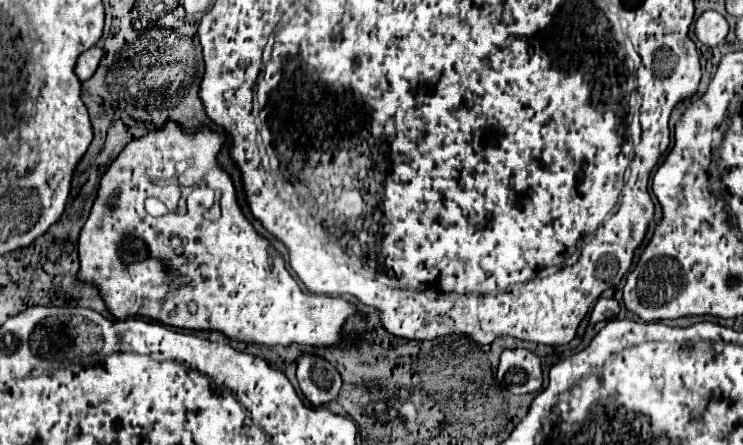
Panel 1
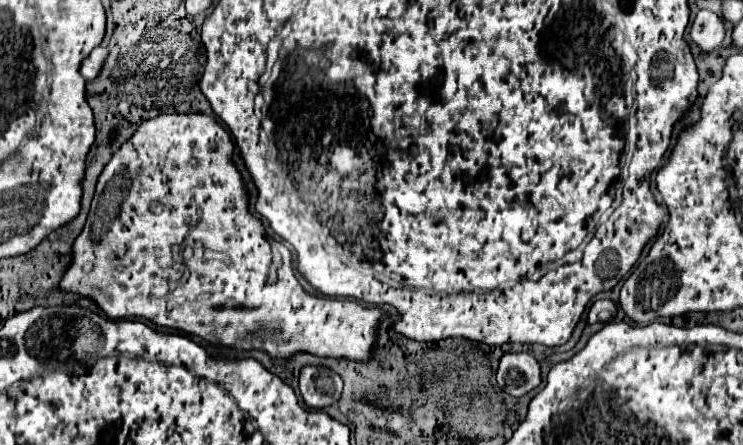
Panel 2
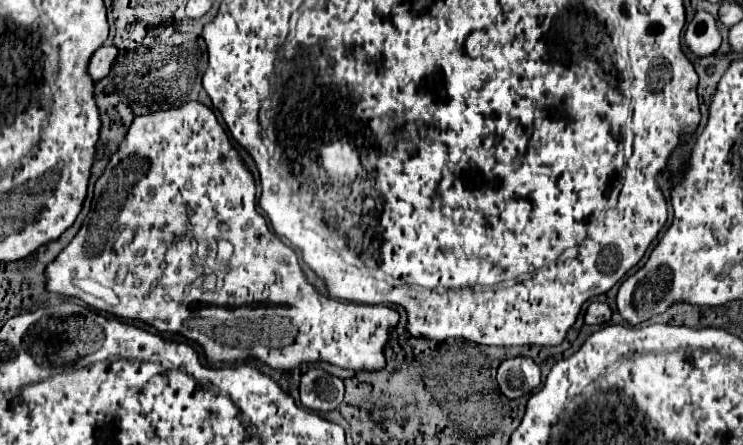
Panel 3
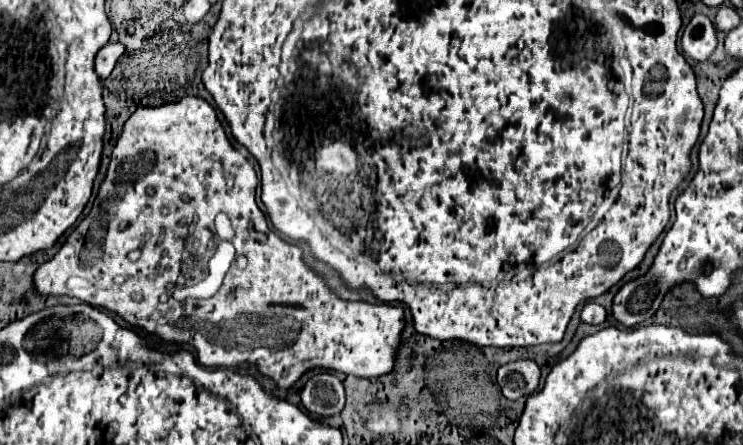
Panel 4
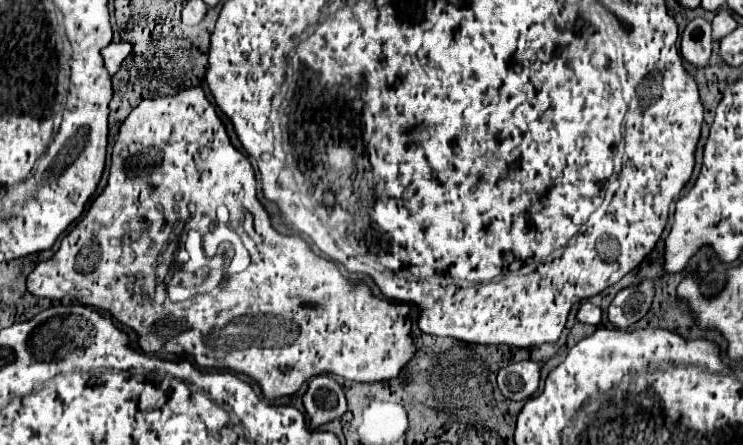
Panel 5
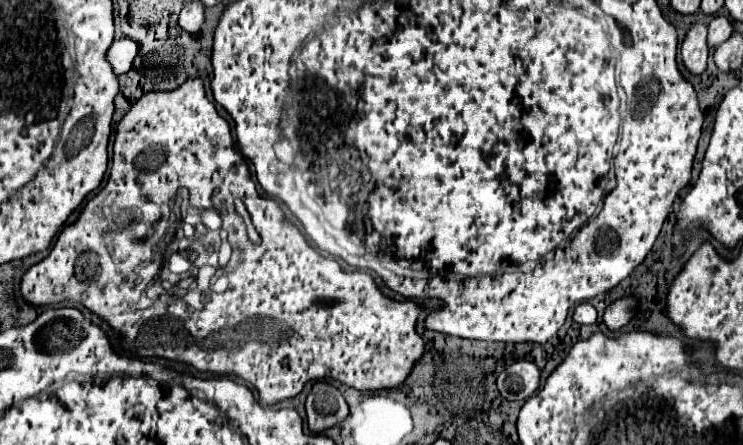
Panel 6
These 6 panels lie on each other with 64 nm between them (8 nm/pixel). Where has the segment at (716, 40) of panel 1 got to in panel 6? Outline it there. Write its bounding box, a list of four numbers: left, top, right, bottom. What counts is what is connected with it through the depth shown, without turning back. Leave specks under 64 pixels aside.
[682,24,708,74]

